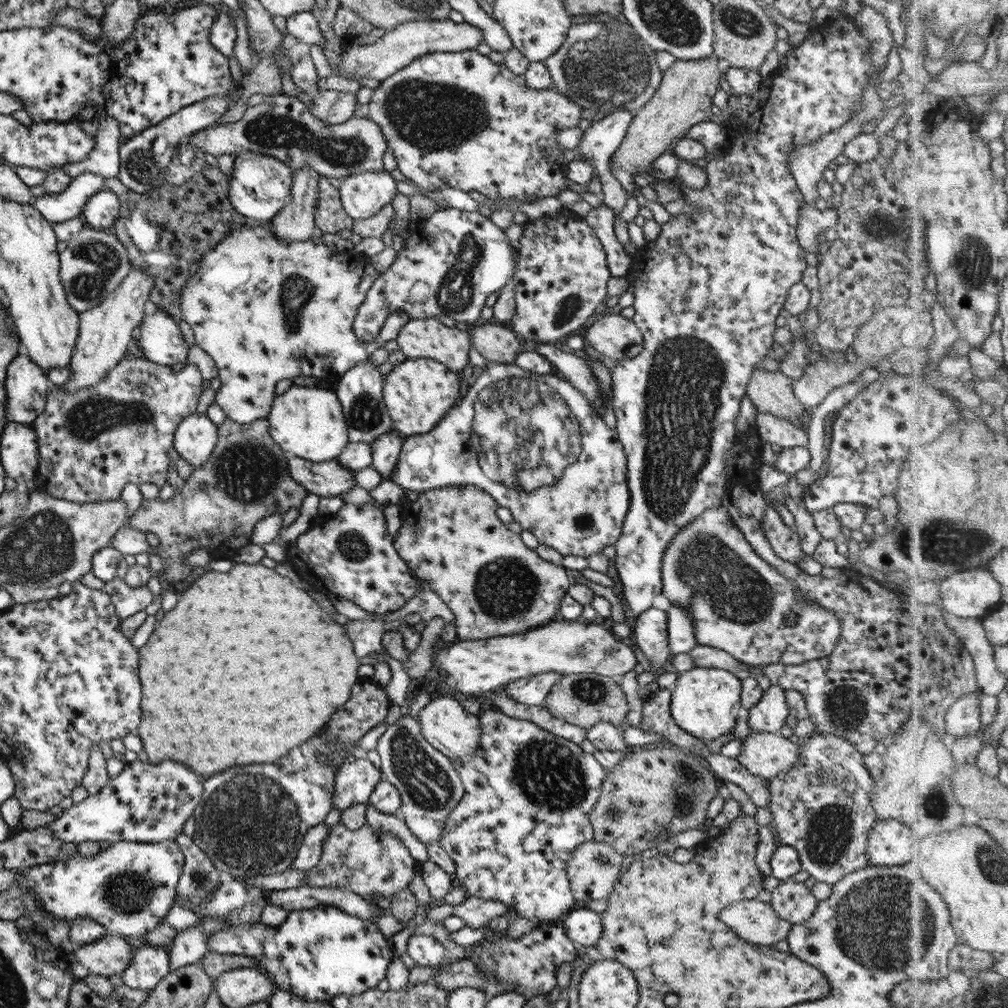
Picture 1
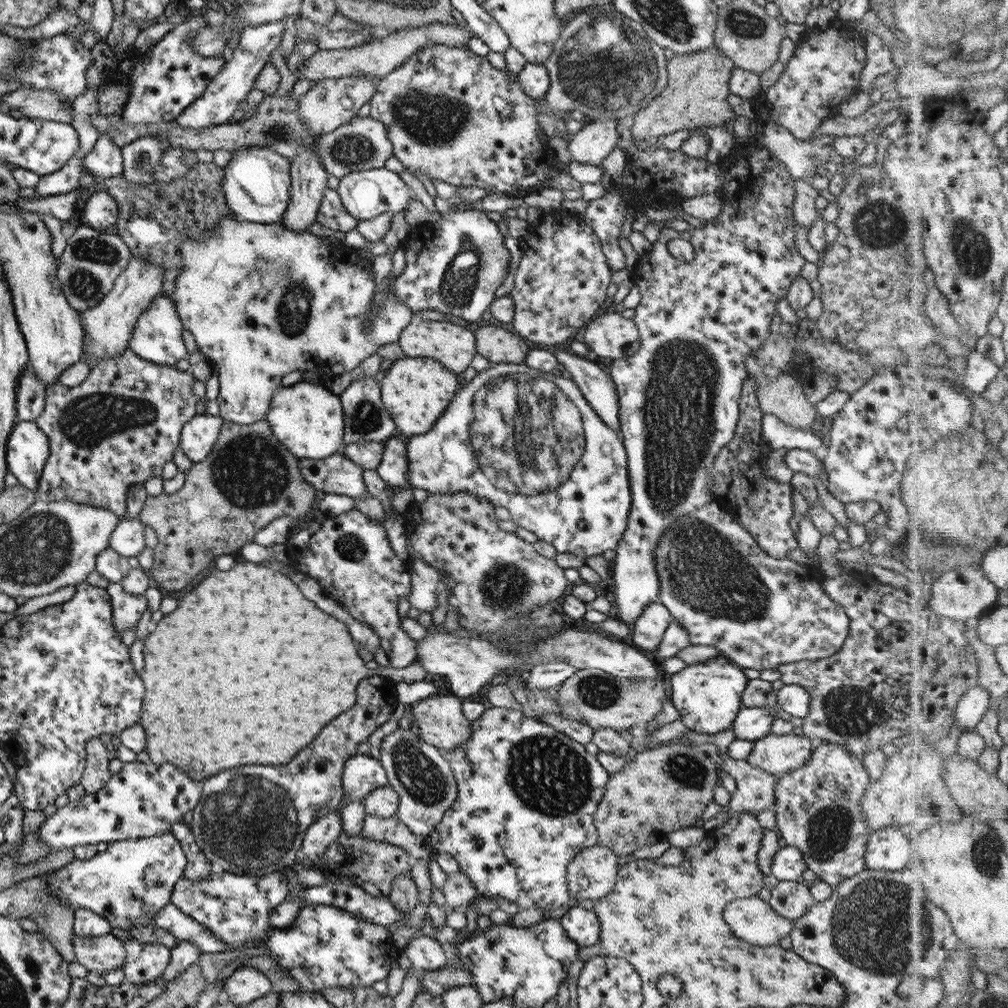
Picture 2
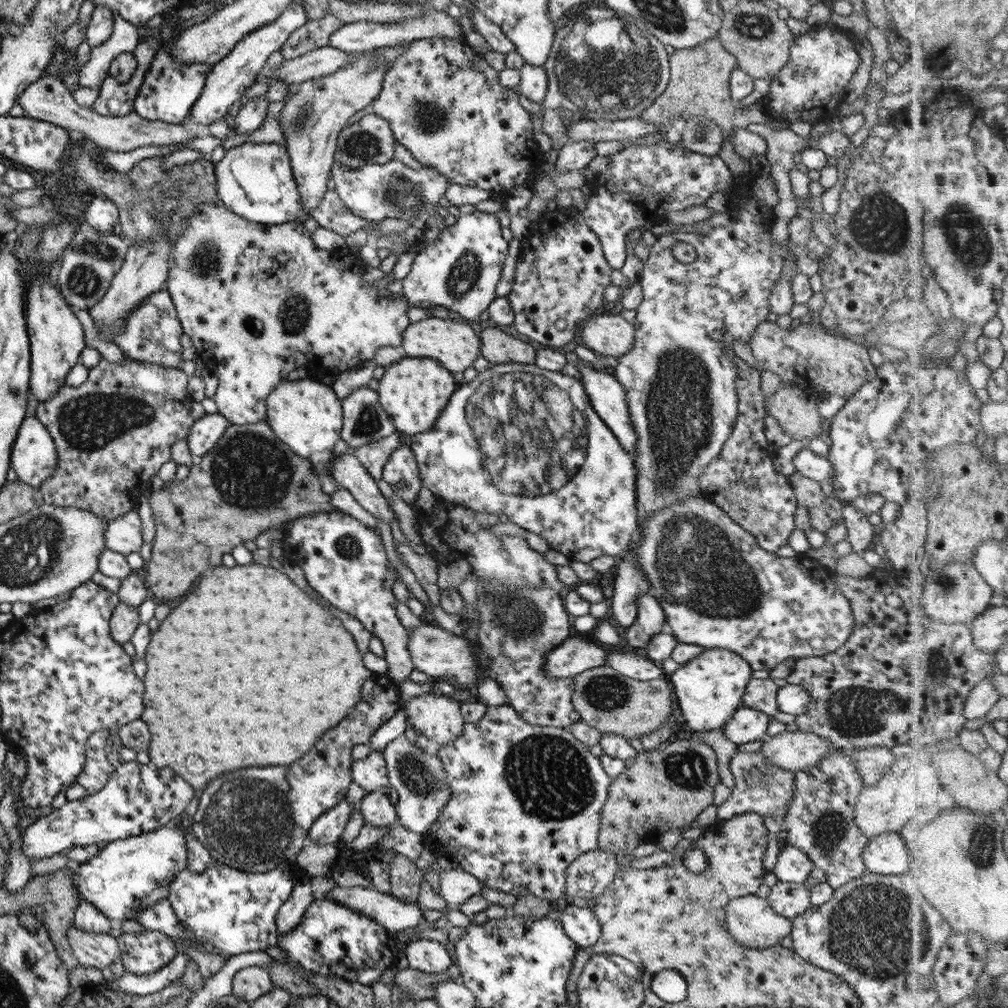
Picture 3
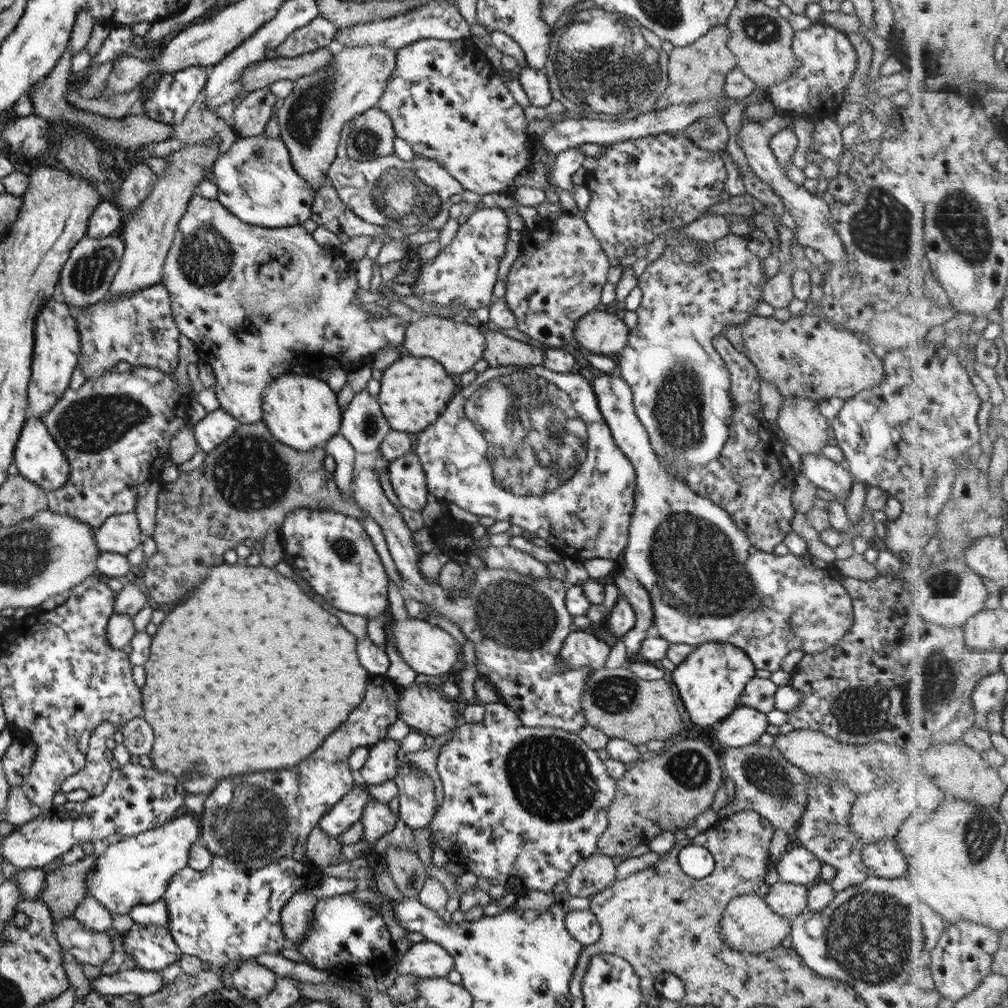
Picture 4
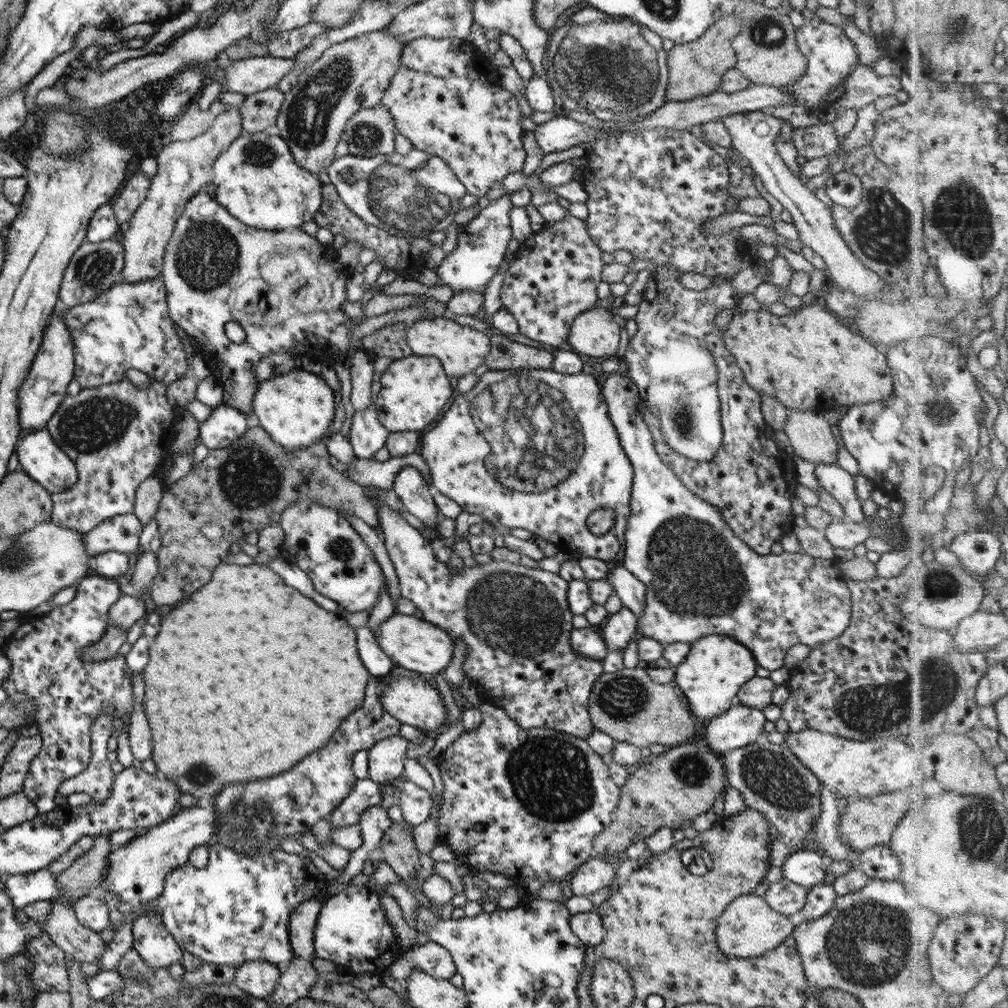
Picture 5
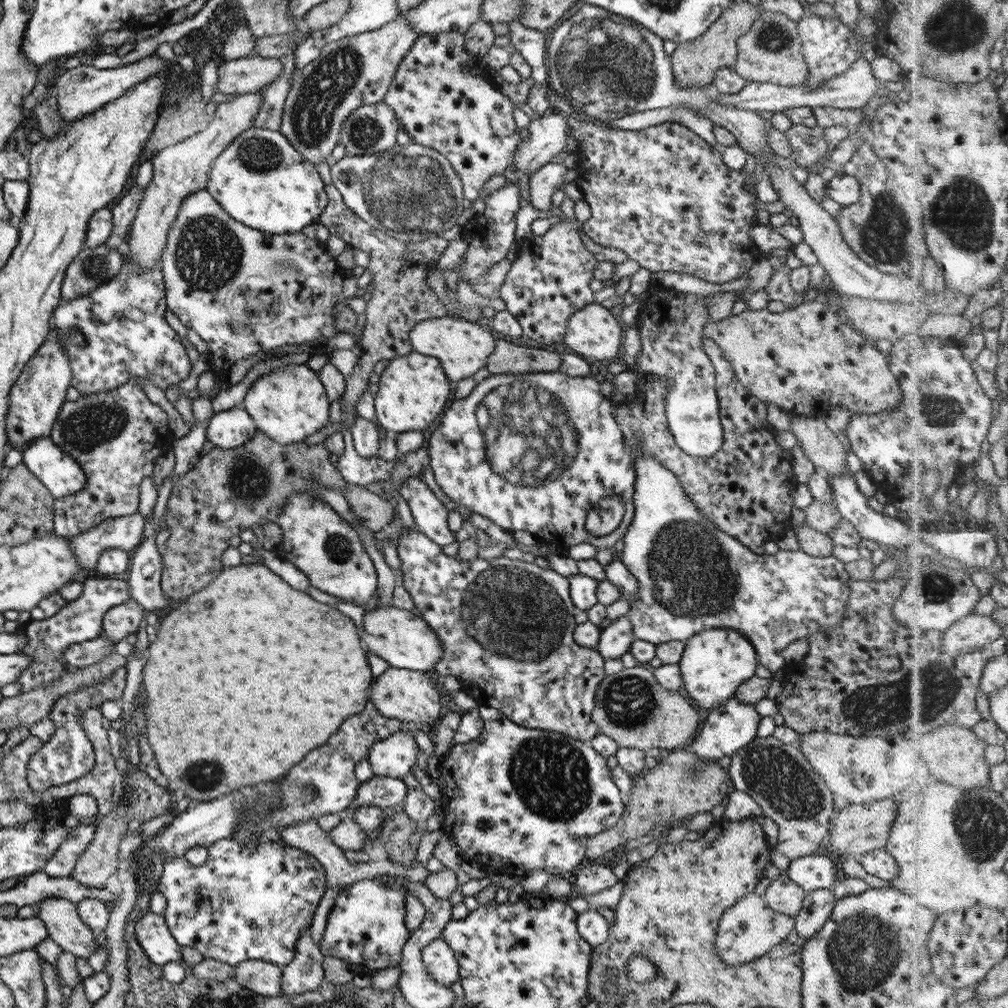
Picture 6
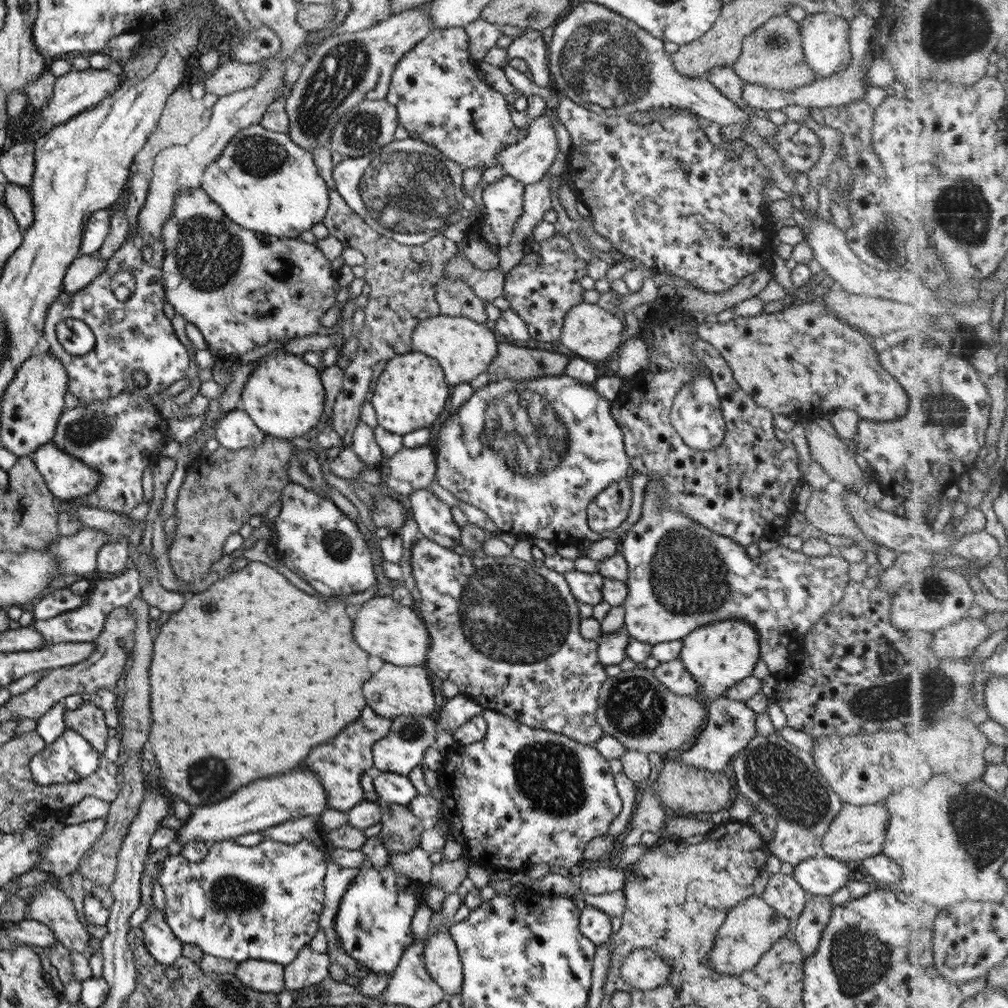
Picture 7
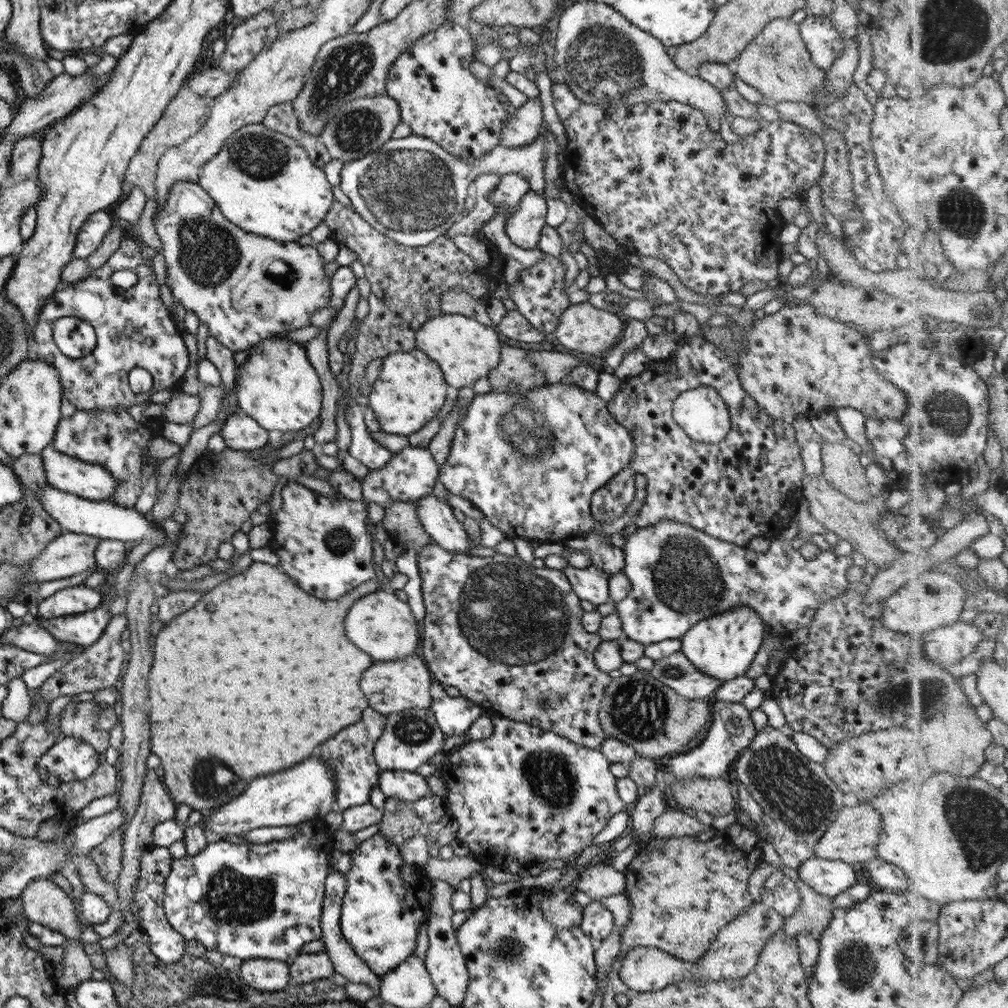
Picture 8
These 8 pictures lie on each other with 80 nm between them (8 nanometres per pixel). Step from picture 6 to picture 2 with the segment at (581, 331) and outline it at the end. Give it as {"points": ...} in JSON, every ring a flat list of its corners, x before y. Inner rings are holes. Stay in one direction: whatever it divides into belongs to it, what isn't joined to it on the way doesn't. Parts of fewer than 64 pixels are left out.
{"points":[[600,312,583,329,583,342,606,363,631,356,638,349,639,333,632,319]]}

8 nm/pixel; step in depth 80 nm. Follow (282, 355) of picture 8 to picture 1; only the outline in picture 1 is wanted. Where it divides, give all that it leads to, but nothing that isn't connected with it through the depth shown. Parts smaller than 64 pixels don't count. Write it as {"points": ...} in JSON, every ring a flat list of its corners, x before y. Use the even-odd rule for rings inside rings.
{"points":[[291,385,280,395,274,395,269,415,270,439,286,454,314,463,336,458,347,445,347,427,343,421,341,405,333,390,329,388]]}

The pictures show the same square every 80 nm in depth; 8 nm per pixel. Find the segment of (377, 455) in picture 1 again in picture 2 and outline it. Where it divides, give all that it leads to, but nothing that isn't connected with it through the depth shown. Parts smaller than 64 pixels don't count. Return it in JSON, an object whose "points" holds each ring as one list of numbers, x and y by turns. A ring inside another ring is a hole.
{"points":[[387,437,382,440,383,448,381,458,374,470,379,478,392,488,409,488,412,484,408,484,406,479,406,456,405,445,397,437]]}

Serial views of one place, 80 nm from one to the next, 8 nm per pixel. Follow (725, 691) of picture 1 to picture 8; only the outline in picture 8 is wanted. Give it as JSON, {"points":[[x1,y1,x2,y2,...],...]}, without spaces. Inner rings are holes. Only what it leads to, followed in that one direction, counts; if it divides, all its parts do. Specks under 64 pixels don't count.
{"points":[[740,604,713,617,691,626,680,639,680,652,703,675,717,679,719,683,745,675,751,661,761,646,765,626,761,623,757,613,748,606]]}

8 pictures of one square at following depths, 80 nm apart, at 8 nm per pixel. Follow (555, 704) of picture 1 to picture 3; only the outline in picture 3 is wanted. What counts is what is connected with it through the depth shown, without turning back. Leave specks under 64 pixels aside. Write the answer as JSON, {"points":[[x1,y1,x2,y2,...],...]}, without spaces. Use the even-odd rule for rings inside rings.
{"points":[[599,665,596,667,588,668,587,670,584,670,583,672,580,672,580,674,577,674,576,676,573,676,573,694,571,694,571,704,573,707,573,710,578,714,578,717,580,720,588,724,589,726,592,726,593,728,596,728,601,734,616,734,619,736,622,736,623,738,629,739,629,738,638,738,640,739,643,734,650,733,652,730,657,730,657,728,661,728,662,726,665,726,667,722,672,724,670,720,668,720,668,716,671,714,671,700,669,699,669,693,671,691,668,688,668,684,663,679,654,679,649,681,639,681,634,679,629,679,627,677,623,677,623,675,619,675,618,672,615,672,611,667,605,665]]}

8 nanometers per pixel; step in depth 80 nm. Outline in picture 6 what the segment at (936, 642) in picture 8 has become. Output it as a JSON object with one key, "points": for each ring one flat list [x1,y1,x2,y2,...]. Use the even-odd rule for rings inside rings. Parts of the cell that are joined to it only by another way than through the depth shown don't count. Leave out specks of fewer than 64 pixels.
{"points":[[967,616,944,632,943,652,951,652,951,656,978,652,989,644,1002,640,1004,628,991,616]]}

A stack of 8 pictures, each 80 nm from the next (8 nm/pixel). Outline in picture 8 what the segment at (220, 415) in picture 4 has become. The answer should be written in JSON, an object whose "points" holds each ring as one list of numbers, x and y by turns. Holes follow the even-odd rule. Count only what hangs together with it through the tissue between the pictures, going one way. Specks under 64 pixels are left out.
{"points":[[238,411,225,419,220,436,225,447,236,451,251,451,268,443,267,431]]}

